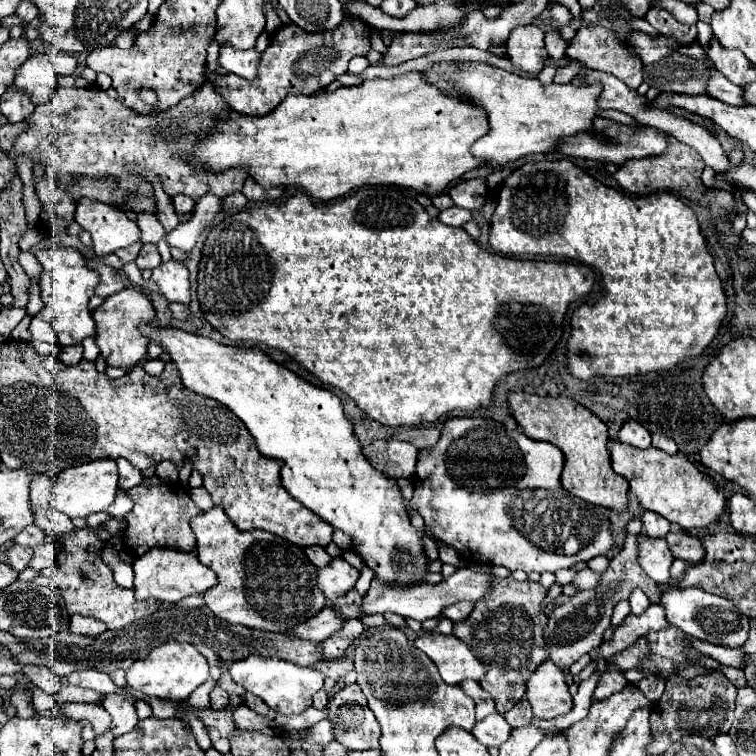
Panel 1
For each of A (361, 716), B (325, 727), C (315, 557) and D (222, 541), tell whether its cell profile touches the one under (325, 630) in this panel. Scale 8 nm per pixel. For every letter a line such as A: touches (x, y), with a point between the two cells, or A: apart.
A: apart
B: apart
C: apart
D: touches (305, 619)

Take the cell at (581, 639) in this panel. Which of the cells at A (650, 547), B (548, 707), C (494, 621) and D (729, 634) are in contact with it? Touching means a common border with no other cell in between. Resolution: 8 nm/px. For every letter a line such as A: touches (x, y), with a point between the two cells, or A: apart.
A: touches (641, 566)
B: touches (556, 664)
C: touches (544, 637)
D: touches (660, 594)

